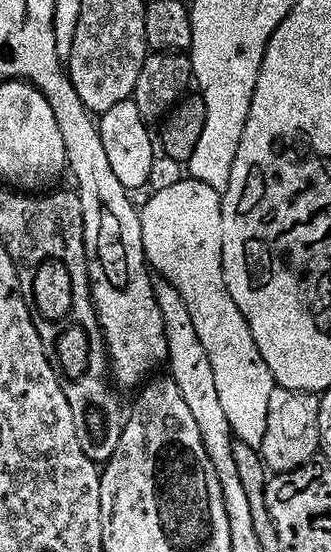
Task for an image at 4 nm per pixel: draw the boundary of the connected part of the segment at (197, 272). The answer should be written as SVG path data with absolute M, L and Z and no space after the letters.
M184 178L155 193L140 209L143 252L148 265L181 294L197 336L215 373L221 402L232 435L260 447L268 428L268 406L277 381L260 354L251 327L227 290L224 270L224 216L220 191L201 180Z

